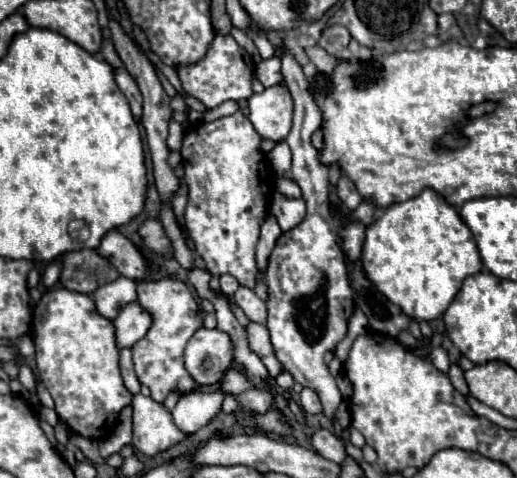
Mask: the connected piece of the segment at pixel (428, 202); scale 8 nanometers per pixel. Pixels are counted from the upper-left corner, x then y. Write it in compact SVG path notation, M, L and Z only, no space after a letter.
M422 190L416 198L388 206L384 214L366 228L362 264L376 288L386 294L390 302L400 306L404 314L410 314L416 320L434 320L442 316L446 306L454 300L454 294L462 288L462 278L482 270L482 258L470 228L464 224L456 208L450 206L436 190Z

